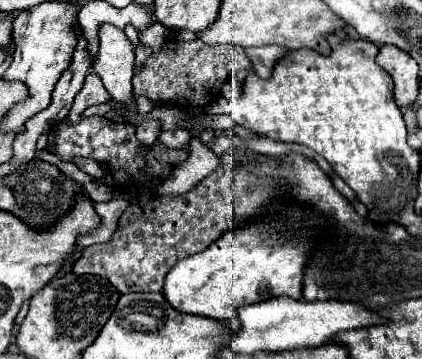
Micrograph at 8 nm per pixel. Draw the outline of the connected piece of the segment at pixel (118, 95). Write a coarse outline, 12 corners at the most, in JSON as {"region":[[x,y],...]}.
{"region":[[110,24],[100,28],[94,72],[112,100],[134,104],[134,48]]}

